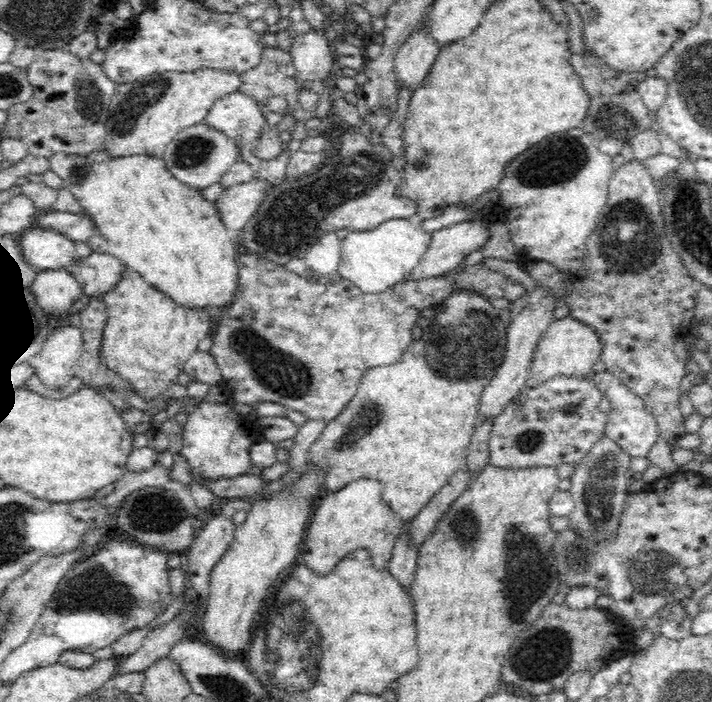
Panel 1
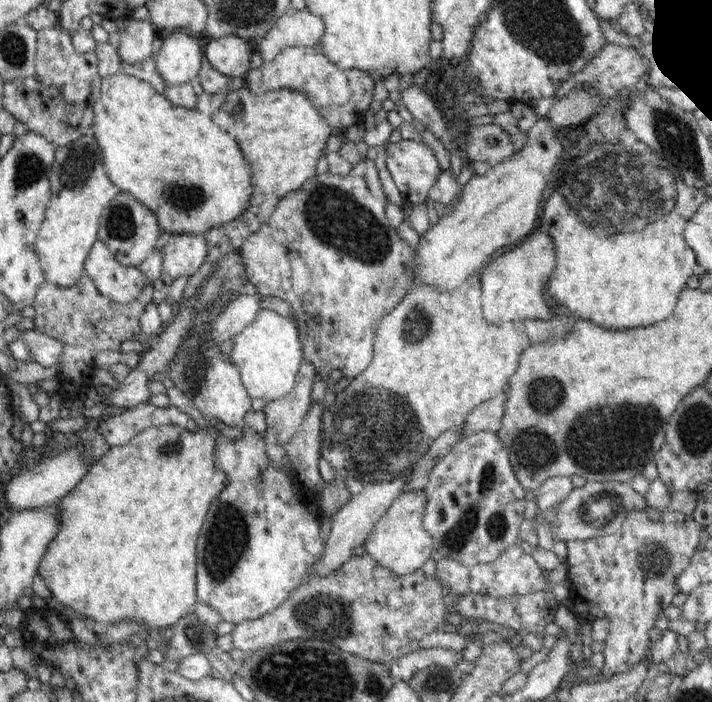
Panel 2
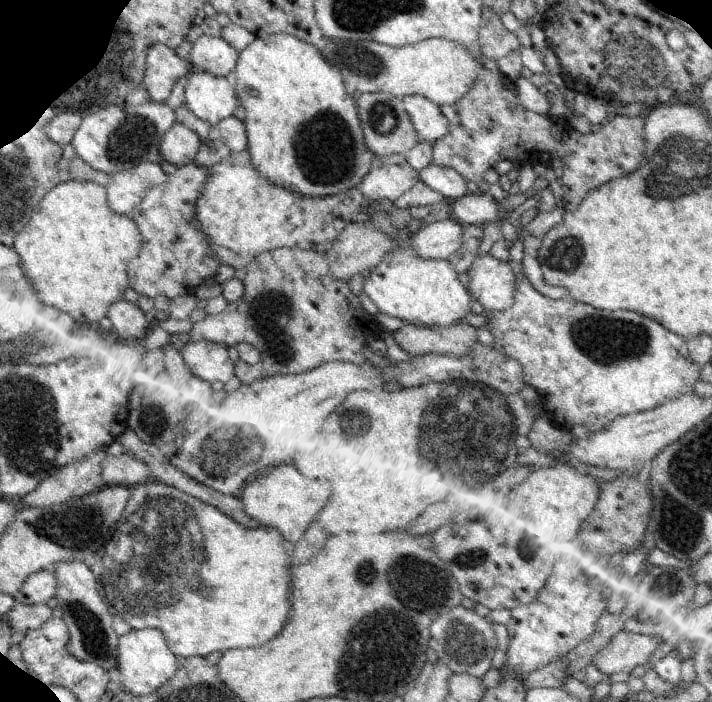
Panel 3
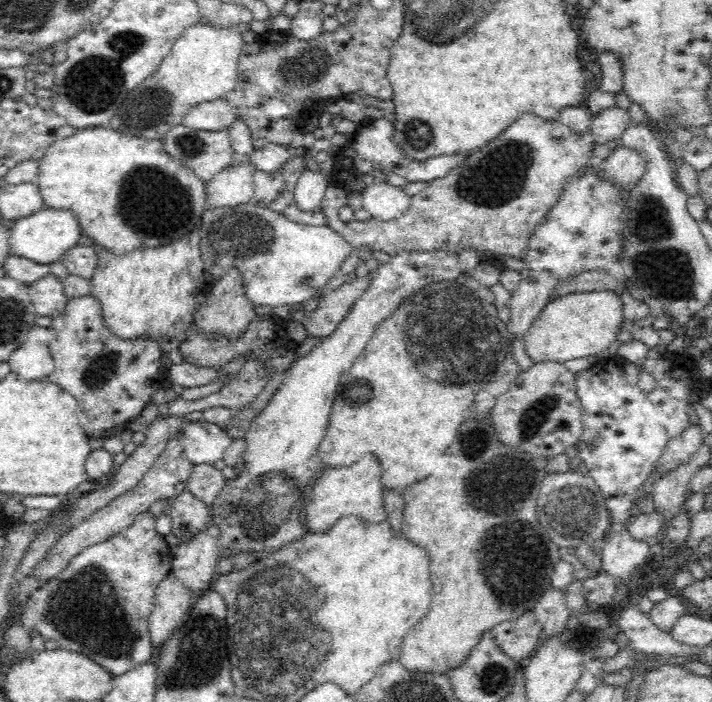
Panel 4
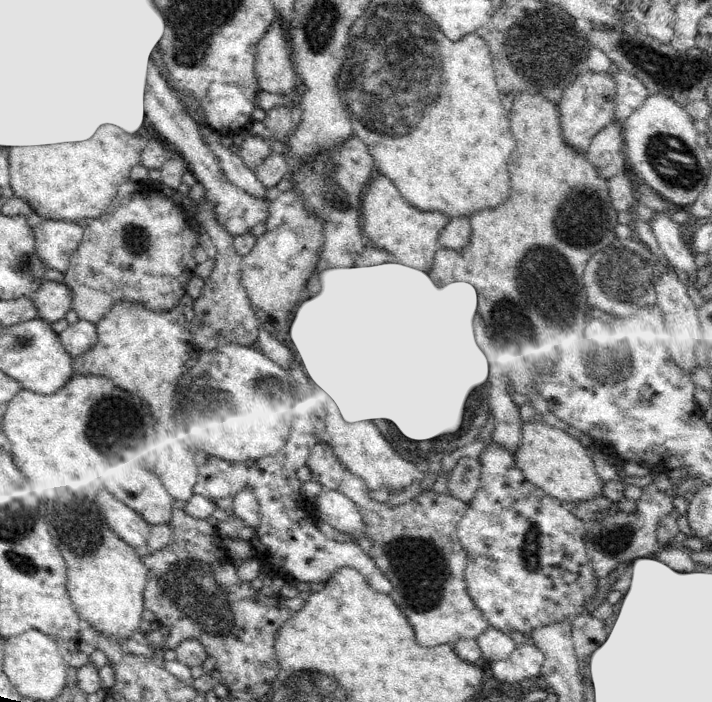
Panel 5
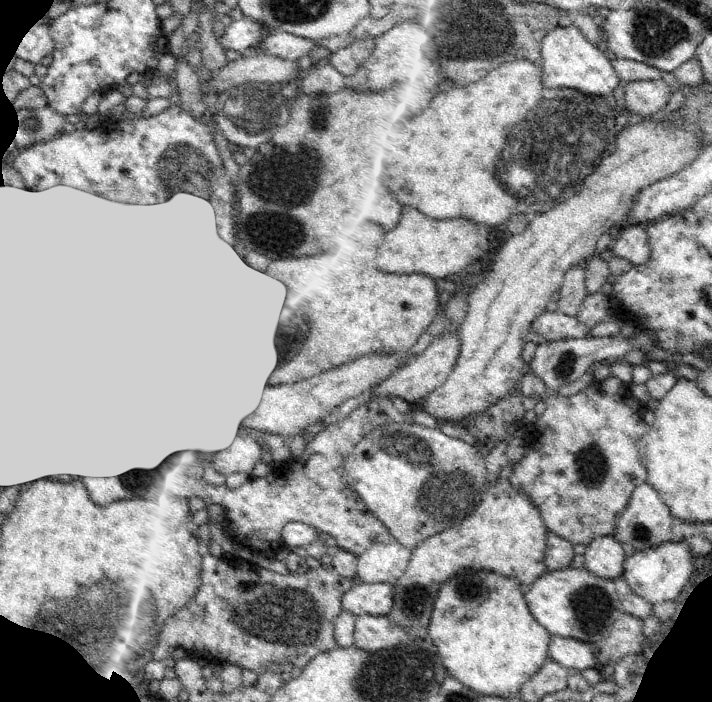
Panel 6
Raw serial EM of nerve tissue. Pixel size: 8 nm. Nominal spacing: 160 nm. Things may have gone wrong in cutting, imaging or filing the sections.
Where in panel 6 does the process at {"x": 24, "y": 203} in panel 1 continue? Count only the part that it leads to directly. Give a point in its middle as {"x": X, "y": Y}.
{"x": 576, "y": 654}

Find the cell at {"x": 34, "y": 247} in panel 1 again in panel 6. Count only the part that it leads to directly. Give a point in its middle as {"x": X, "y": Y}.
{"x": 572, "y": 602}

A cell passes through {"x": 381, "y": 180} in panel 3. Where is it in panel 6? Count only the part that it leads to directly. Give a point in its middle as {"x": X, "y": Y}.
{"x": 383, "y": 562}

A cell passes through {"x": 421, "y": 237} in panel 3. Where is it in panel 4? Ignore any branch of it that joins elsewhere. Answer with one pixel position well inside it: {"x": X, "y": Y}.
{"x": 310, "y": 189}

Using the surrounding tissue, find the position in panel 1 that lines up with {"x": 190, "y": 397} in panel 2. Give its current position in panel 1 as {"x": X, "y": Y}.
{"x": 388, "y": 167}

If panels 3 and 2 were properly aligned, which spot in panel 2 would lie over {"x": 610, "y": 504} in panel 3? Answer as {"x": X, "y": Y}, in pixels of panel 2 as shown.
{"x": 374, "y": 601}

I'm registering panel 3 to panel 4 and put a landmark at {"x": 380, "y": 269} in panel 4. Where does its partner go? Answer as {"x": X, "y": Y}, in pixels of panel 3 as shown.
{"x": 460, "y": 334}

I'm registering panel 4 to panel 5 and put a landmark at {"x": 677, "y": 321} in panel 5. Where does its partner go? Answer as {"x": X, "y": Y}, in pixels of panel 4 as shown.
{"x": 641, "y": 490}

